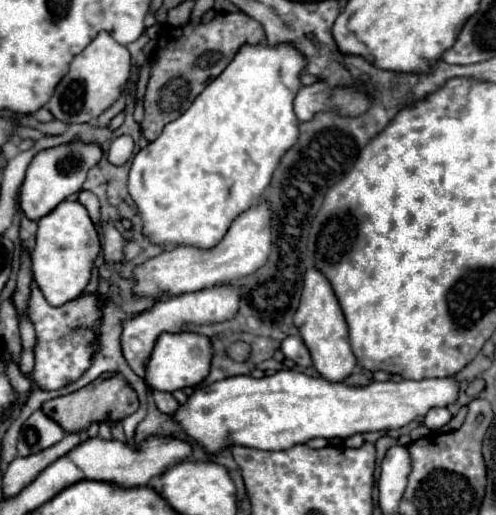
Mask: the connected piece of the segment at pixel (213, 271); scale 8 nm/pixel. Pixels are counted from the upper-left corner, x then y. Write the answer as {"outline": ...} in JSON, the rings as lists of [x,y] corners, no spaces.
{"outline":[[[267,202],[257,204],[255,208],[245,210],[235,218],[235,222],[229,226],[223,240],[211,248],[211,250],[197,250],[187,246],[177,246],[171,250],[163,250],[159,256],[149,258],[147,262],[133,268],[133,296],[139,298],[159,298],[163,294],[179,296],[187,292],[197,292],[205,288],[213,288],[217,284],[235,282],[243,276],[253,274],[259,270],[271,252],[271,206]]]}

